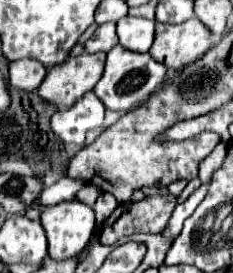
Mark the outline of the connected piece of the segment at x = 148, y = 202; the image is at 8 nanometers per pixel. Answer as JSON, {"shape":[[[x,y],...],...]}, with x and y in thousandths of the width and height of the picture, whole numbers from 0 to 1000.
{"shape":[[[824,656],[773,722],[738,714],[670,714],[627,722],[609,736],[558,736],[524,751],[515,788],[481,788],[446,810],[429,839],[429,890],[489,897],[515,868],[567,853],[695,853],[721,824],[721,802],[755,758],[781,744],[841,685],[858,685],[858,656]]]}

